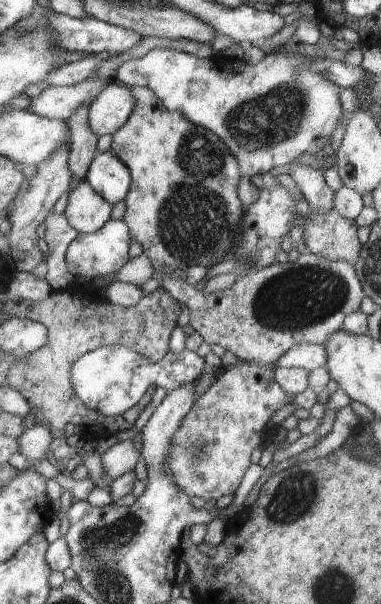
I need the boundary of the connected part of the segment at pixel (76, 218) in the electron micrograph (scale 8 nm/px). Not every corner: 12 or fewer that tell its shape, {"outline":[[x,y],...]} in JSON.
{"outline":[[86,182],[64,216],[77,233],[100,230],[113,208]]}

